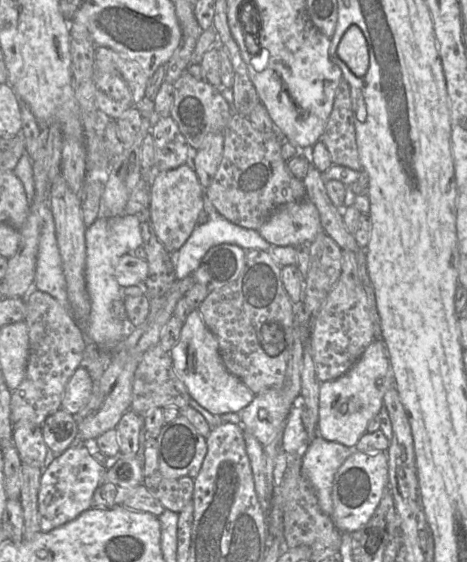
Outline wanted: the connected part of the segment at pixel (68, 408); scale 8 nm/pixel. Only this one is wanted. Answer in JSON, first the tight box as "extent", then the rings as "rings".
{"extent":[61,366,93,415],"rings":[[[80,366],[69,379],[61,408],[70,415],[76,415],[90,401],[93,393],[93,381],[84,366]]]}

